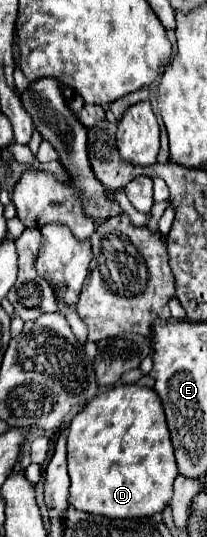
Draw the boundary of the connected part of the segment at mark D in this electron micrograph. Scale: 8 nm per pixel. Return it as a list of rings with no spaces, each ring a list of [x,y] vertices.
[[[116,385],[94,397],[68,427],[68,503],[86,513],[130,519],[160,513],[178,475],[160,397],[154,389]]]

